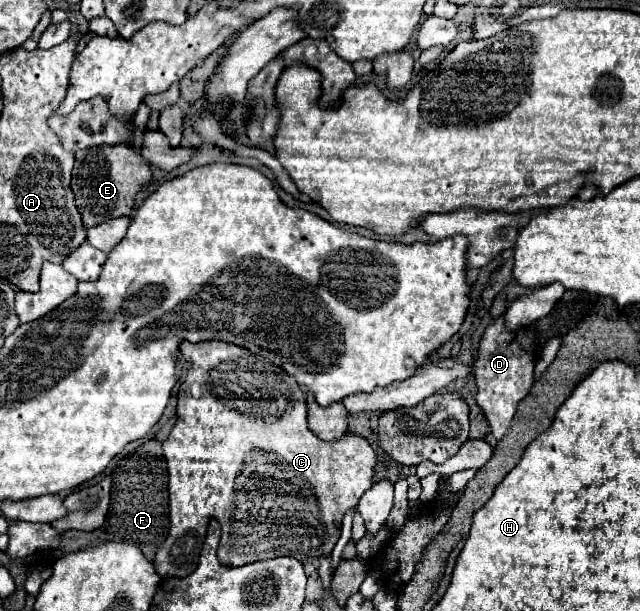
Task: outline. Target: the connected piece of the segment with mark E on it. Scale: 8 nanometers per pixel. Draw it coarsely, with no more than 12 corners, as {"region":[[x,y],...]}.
{"region":[[128,143],[76,155],[84,227],[130,215],[152,169]]}

